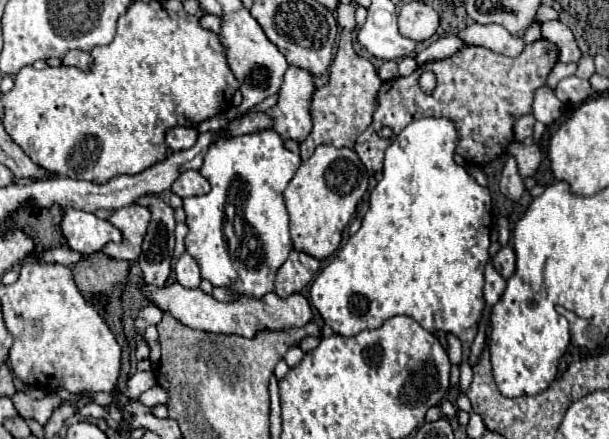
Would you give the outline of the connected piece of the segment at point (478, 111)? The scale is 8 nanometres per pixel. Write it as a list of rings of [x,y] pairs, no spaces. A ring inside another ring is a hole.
[[[540,38],[532,44],[526,44],[522,54],[516,56],[516,58],[506,58],[506,56],[500,56],[500,54],[494,54],[492,56],[488,54],[488,50],[484,48],[478,48],[478,46],[464,46],[458,50],[458,54],[452,54],[450,58],[444,58],[444,60],[436,60],[436,62],[426,62],[424,66],[418,66],[410,76],[406,78],[394,78],[394,80],[388,80],[382,84],[380,88],[380,94],[378,94],[378,110],[374,112],[374,122],[358,136],[356,144],[354,144],[354,152],[360,156],[362,164],[366,166],[366,170],[370,174],[376,174],[378,170],[382,170],[382,160],[384,160],[384,150],[388,144],[388,140],[380,138],[376,134],[376,128],[378,126],[388,126],[394,130],[394,134],[398,134],[400,130],[404,130],[412,120],[418,120],[418,118],[448,118],[454,122],[456,130],[458,130],[458,146],[456,146],[456,152],[470,164],[476,164],[476,166],[484,166],[488,162],[492,162],[496,156],[500,156],[512,142],[512,128],[516,124],[516,120],[524,114],[532,114],[532,102],[534,102],[534,94],[538,88],[546,86],[546,78],[548,78],[548,72],[554,68],[554,64],[558,62],[558,48],[552,44],[552,42],[546,42],[546,38]],[[424,70],[432,70],[436,74],[436,80],[438,80],[438,86],[440,86],[440,92],[438,92],[438,86],[434,90],[432,96],[426,96],[420,86],[418,86],[418,78]]]

